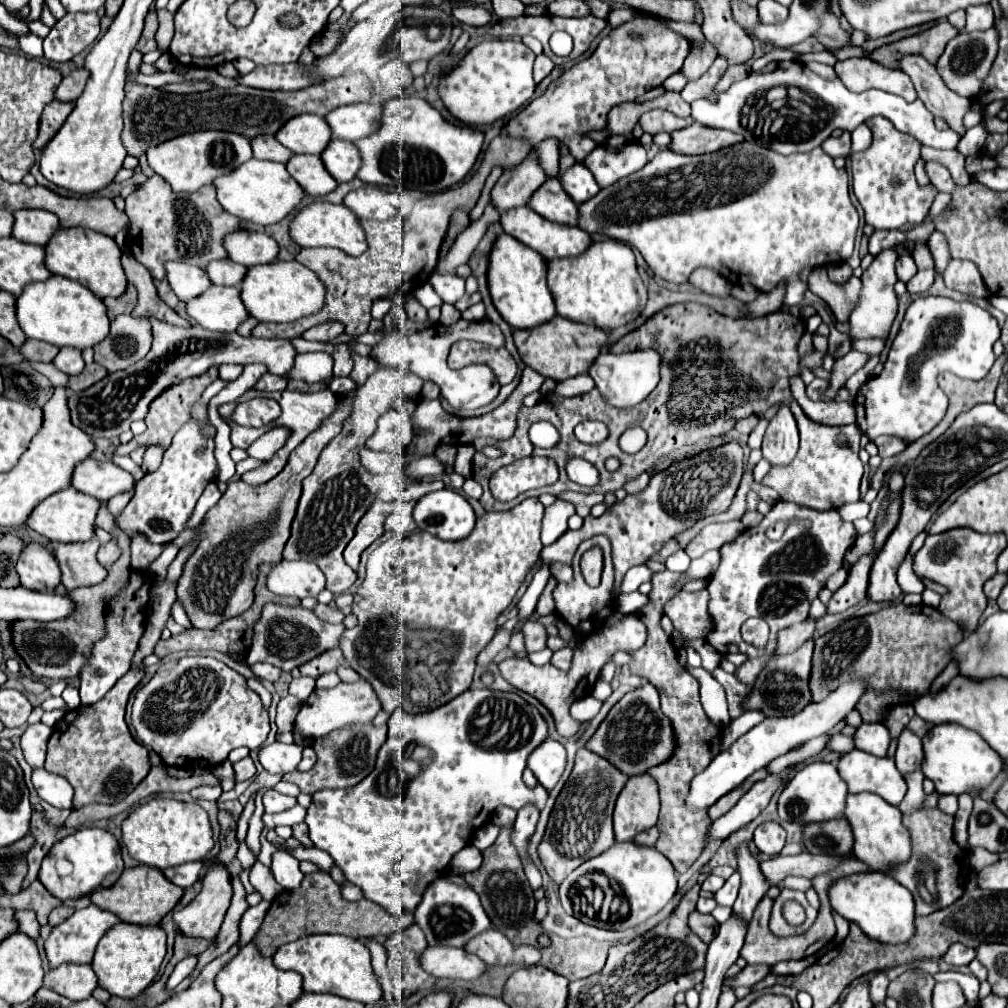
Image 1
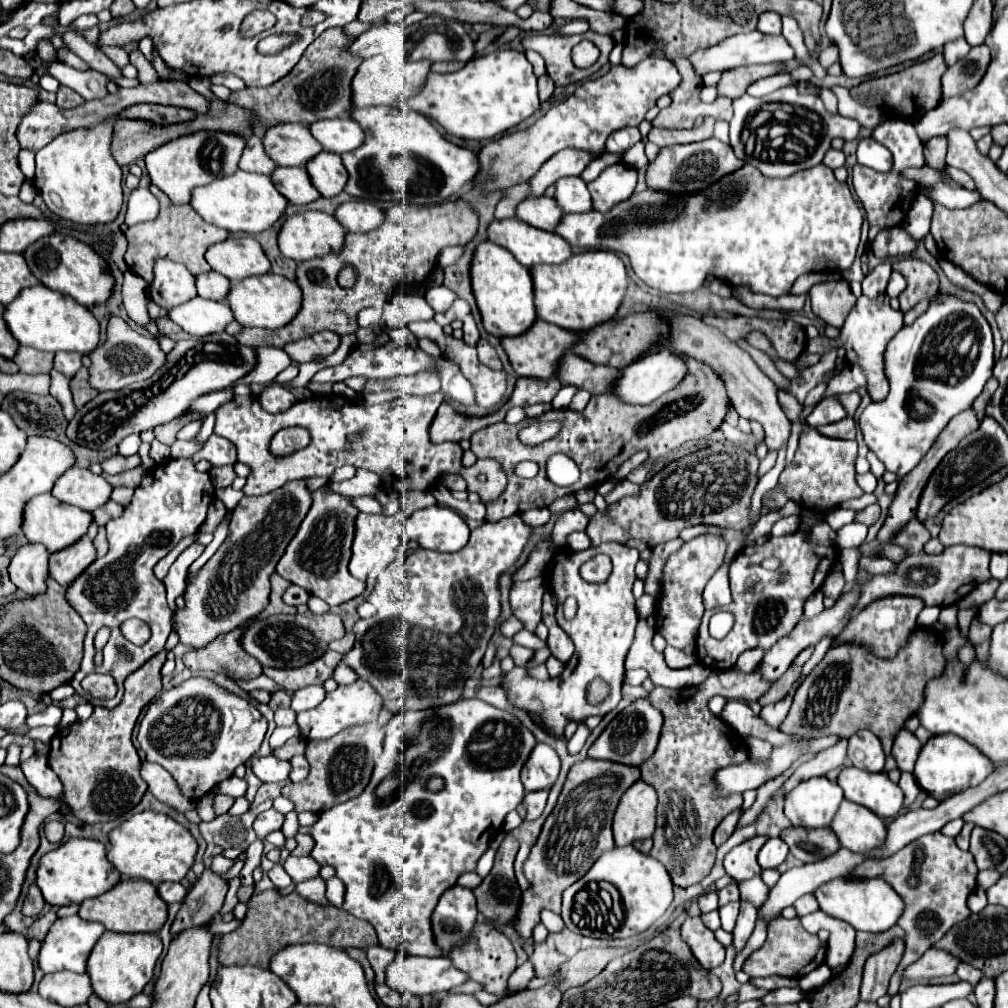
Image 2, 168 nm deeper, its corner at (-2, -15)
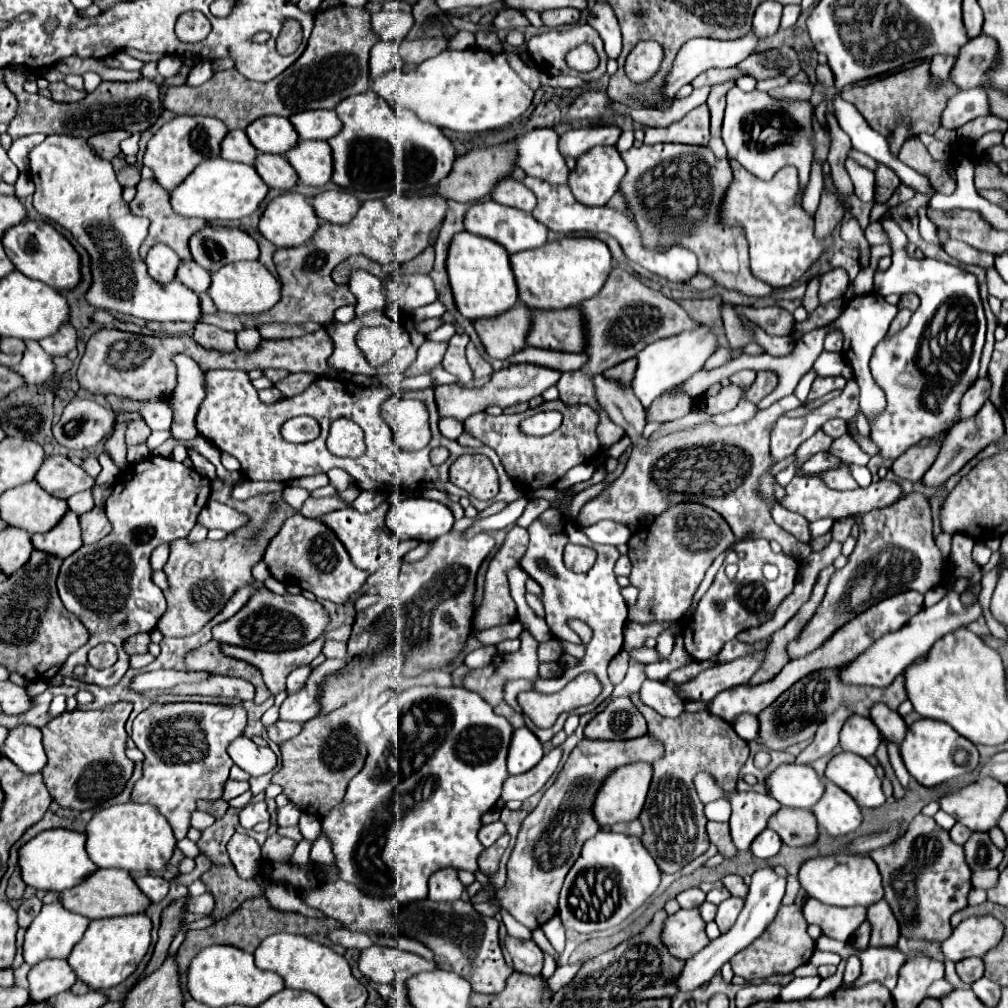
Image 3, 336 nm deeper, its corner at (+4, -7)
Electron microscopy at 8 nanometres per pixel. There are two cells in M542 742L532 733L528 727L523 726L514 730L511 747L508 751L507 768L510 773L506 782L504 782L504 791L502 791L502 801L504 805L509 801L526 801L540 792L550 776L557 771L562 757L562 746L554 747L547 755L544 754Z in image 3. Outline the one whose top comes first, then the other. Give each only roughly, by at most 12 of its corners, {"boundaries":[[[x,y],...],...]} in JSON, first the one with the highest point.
{"boundaries":[[[528,727],[515,729],[510,775],[536,768],[545,755]],[[562,746],[544,755],[536,768],[509,775],[500,805],[526,801],[557,771]]]}

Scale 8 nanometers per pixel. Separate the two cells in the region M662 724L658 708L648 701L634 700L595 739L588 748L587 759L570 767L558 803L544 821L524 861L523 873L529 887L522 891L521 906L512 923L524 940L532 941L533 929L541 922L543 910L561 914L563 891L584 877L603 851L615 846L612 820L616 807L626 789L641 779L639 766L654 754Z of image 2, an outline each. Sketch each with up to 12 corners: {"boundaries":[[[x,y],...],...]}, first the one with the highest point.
{"boundaries":[[[634,700],[587,757],[641,766],[661,735],[662,712]],[[639,766],[570,767],[524,861],[512,923],[524,940],[543,910],[615,846],[612,820]]]}

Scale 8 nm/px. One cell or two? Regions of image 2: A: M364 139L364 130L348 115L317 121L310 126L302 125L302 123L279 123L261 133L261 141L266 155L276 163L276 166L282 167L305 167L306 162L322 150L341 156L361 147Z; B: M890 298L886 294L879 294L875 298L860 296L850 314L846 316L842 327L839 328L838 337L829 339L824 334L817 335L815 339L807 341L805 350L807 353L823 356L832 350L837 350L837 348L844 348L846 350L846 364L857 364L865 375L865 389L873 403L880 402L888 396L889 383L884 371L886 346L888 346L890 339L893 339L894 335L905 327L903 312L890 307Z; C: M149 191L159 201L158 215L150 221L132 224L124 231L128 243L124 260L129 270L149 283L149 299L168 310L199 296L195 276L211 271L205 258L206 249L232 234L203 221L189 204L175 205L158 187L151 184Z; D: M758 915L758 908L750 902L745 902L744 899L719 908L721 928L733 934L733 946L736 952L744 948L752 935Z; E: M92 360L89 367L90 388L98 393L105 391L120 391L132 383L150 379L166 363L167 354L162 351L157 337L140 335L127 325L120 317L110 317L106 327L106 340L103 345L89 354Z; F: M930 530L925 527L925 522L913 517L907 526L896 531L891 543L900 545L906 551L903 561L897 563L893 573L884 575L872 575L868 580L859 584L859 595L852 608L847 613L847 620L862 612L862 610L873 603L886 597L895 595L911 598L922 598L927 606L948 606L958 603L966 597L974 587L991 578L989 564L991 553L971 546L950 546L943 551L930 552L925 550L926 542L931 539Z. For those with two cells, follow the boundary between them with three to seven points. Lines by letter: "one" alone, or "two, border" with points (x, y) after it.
A: two, border (309, 126), (312, 137), (323, 149)
B: one
C: two, border (194, 276), (181, 263), (169, 258), (160, 257), (152, 267), (149, 284)
D: two, border (740, 902), (736, 918), (733, 933)
E: one
F: one

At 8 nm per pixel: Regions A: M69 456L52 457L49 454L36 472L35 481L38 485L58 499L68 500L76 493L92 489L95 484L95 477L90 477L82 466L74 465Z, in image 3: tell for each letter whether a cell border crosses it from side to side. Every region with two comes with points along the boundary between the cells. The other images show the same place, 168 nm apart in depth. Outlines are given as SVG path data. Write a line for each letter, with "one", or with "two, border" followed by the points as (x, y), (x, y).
A: one

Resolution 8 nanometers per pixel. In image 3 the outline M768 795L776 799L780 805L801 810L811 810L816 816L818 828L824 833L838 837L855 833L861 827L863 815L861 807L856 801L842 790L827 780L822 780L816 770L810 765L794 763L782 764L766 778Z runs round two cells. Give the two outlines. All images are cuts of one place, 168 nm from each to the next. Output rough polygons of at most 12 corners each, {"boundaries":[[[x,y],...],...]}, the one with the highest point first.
{"boundaries":[[[782,764],[766,778],[780,805],[812,810],[826,789],[810,765]],[[824,782],[811,810],[832,837],[855,833],[861,807],[838,785]]]}

